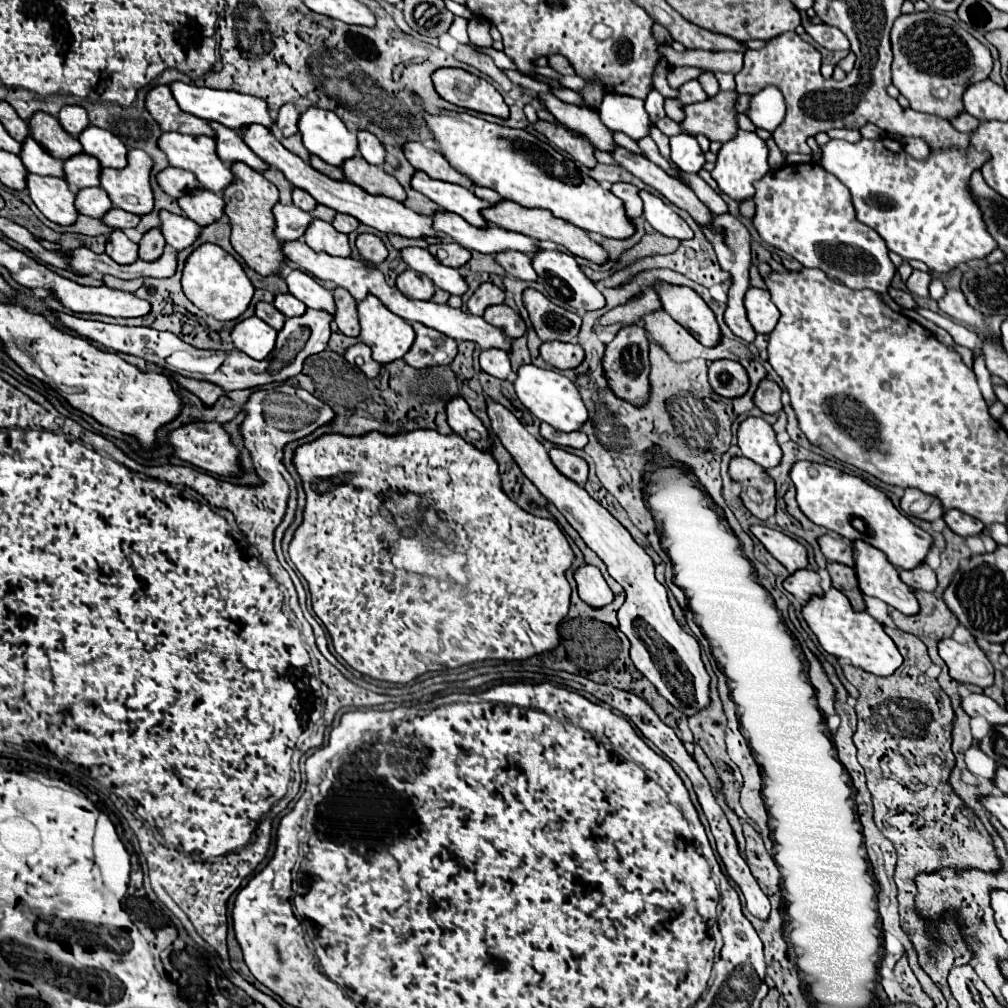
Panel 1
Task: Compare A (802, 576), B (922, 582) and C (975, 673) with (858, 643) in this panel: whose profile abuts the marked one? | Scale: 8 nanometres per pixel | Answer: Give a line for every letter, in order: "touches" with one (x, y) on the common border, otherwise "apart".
A: touches (813, 596)
B: apart
C: apart

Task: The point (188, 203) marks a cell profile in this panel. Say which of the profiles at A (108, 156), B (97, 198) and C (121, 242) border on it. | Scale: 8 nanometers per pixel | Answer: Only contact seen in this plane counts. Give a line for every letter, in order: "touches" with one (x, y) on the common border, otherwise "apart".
A: apart
B: apart
C: apart

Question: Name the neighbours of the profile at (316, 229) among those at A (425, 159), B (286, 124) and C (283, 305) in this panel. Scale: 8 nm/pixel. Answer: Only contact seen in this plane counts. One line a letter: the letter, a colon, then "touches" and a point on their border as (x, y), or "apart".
A: apart
B: apart
C: apart

